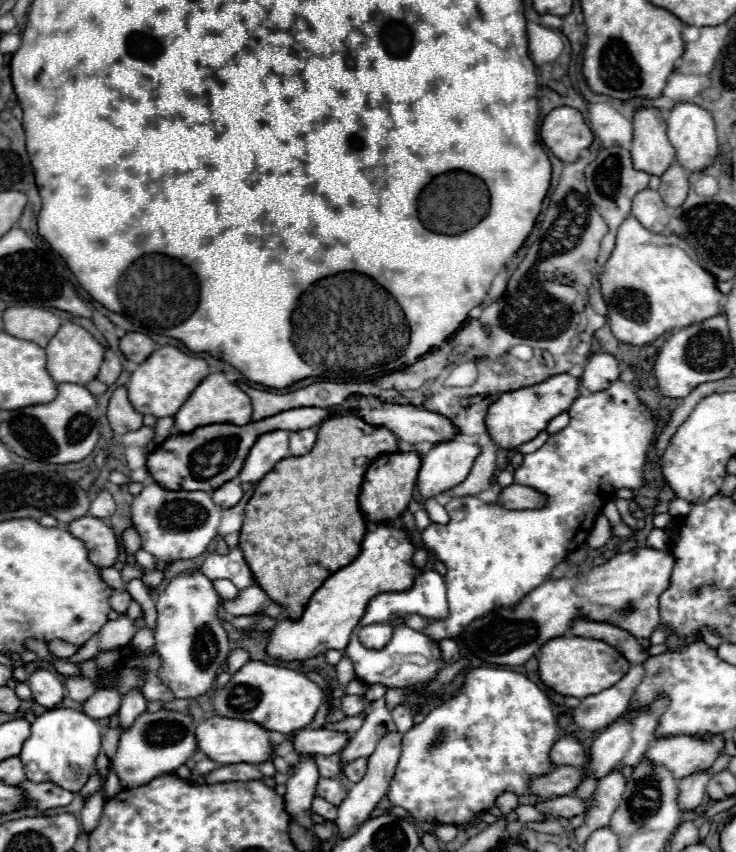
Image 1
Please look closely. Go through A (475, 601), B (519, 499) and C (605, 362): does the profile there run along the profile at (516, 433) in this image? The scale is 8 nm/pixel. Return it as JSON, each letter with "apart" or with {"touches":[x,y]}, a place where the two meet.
{"A":{"touches":[574,400]},"B":"apart","C":{"touches":[579,383]}}

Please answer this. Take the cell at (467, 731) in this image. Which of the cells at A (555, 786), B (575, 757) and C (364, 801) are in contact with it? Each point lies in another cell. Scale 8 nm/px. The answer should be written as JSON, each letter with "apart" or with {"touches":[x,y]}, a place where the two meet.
{"A":{"touches":[536,776]},"B":{"touches":[550,750]},"C":{"touches":[396,765]}}

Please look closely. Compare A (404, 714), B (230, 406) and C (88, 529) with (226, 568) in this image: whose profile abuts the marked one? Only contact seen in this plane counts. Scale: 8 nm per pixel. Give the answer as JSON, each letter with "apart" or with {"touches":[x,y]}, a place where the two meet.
{"A":"apart","B":"apart","C":"apart"}

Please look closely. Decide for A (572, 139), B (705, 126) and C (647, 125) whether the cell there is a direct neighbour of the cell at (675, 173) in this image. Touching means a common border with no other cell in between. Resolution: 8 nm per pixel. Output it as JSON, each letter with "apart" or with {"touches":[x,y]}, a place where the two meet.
{"A":"apart","B":{"touches":[683,168]},"C":{"touches":[667,169]}}

